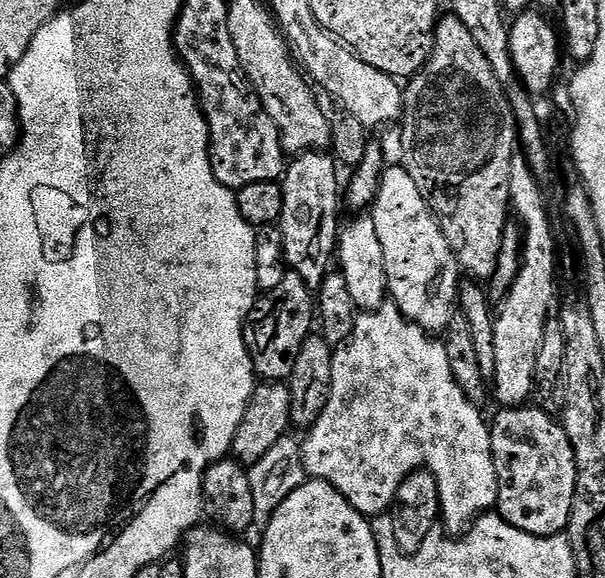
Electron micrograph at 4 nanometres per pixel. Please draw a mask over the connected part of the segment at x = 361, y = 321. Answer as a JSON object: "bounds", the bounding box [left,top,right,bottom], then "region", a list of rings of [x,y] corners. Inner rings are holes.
{"bounds":[298,309,496,533],"region":[[[395,309],[357,314],[352,332],[332,352],[328,398],[322,413],[307,428],[304,443],[302,439],[299,444],[298,462],[309,480],[321,479],[330,484],[365,517],[387,512],[406,476],[423,469],[436,480],[442,523],[456,531],[452,533],[460,533],[496,506],[492,433],[479,409],[468,403],[463,389],[456,384],[447,346],[436,339],[439,338],[413,326]]]}

